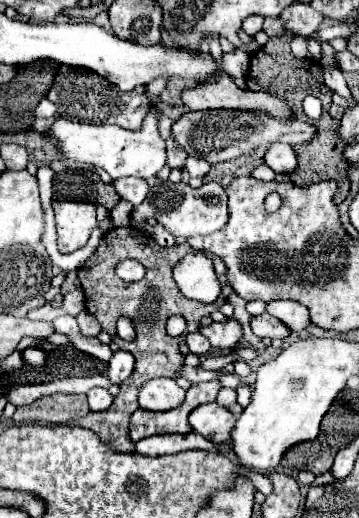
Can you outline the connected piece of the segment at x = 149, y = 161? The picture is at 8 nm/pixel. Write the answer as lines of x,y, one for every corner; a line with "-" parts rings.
148,112
144,120
144,130
132,132
120,128
116,124
86,124
86,122
72,122
58,116
54,124
40,132
44,140
50,140
52,146
62,154
64,160
72,160
80,164
84,170
96,172
96,168
106,170
112,178
120,176
138,176
138,178
152,178
156,176
164,162
166,162
166,148
164,140
158,136
156,130
156,114

